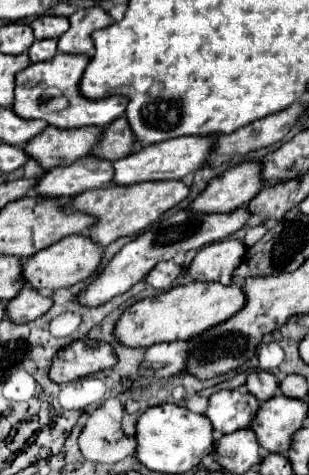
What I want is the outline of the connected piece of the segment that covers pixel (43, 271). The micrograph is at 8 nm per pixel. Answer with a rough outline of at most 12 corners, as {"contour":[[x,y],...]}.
{"contour":[[73,234],[23,262],[37,290],[73,286],[97,272],[105,254]]}

